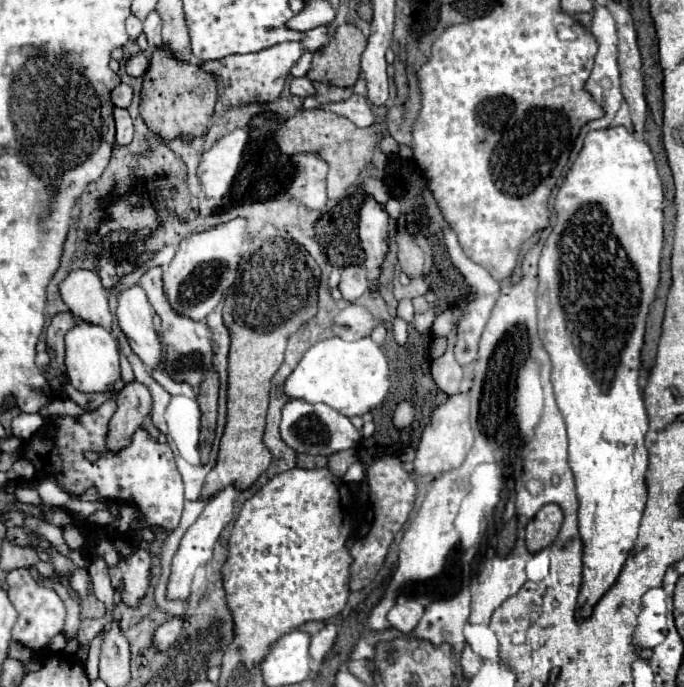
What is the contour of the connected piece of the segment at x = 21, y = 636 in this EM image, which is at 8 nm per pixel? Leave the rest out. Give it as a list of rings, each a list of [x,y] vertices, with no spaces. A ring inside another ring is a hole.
[[[29,569],[9,571],[7,583],[9,583],[9,589],[7,589],[9,599],[19,613],[19,619],[13,627],[13,639],[21,641],[23,645],[27,645],[31,649],[43,649],[45,651],[51,637],[55,637],[57,633],[63,631],[63,625],[65,625],[65,605],[63,605],[63,601],[59,599],[59,595],[53,589],[45,589],[43,585],[33,581],[33,577],[29,575]]]

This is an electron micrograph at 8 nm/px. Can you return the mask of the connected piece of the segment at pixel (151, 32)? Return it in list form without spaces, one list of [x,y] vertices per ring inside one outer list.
[[[149,13],[149,17],[145,19],[145,29],[143,29],[143,33],[147,35],[147,41],[149,41],[149,45],[155,45],[155,47],[159,47],[161,45],[161,17],[159,17],[159,13]]]

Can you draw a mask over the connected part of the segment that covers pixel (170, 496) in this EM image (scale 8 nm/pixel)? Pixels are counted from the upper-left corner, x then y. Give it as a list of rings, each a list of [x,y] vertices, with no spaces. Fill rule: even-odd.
[[[109,399],[101,407],[85,411],[79,417],[45,417],[43,427],[23,441],[21,457],[33,463],[37,475],[35,481],[55,479],[57,485],[69,495],[83,495],[87,489],[95,487],[99,501],[135,505],[147,523],[177,529],[183,511],[183,481],[169,443],[151,439],[147,429],[139,427],[135,437],[131,437],[131,445],[127,445],[123,453],[103,453],[103,445],[107,445],[107,425],[115,409],[115,399]],[[83,451],[95,451],[97,459],[87,461],[81,455]]]

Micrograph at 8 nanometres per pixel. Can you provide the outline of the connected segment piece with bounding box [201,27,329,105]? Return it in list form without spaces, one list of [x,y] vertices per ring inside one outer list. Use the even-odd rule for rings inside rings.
[[[317,27],[317,29],[307,31],[301,41],[279,43],[279,45],[273,45],[269,49],[257,51],[257,53],[247,53],[247,55],[229,55],[229,57],[223,57],[219,61],[201,63],[201,67],[205,71],[217,75],[225,83],[225,87],[219,95],[227,105],[239,105],[241,101],[261,101],[261,103],[273,101],[273,99],[277,99],[279,91],[285,85],[287,73],[301,59],[301,55],[305,51],[311,51],[311,53],[319,51],[323,45],[327,45],[327,41],[329,41],[327,27]]]

